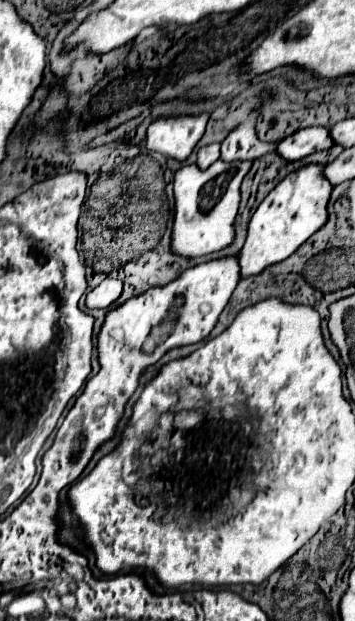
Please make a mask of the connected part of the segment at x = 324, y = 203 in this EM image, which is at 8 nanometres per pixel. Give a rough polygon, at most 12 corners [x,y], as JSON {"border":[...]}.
{"border":[[310,163],[258,205],[242,277],[284,261],[328,221],[332,183]]}

